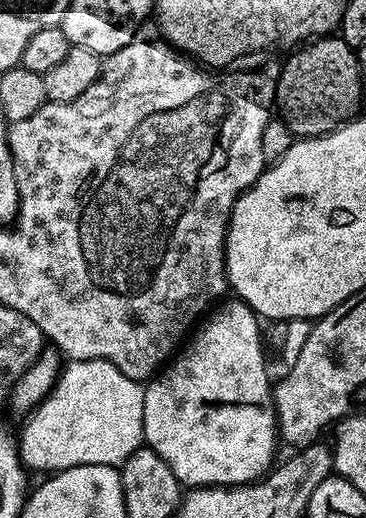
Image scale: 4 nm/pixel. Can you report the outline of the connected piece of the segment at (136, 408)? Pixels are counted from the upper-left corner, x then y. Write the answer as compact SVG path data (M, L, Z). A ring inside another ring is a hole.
M69 360L61 369L61 374L57 378L57 385L49 391L48 396L28 413L25 429L19 432L19 451L21 461L26 469L37 472L45 472L41 474L56 474L74 468L75 466L120 466L124 464L126 458L132 454L134 450L142 447L145 431L143 430L143 402L145 401L145 389L140 383L131 378L127 378L127 374L123 374L123 370L119 370L111 362L106 360Z

